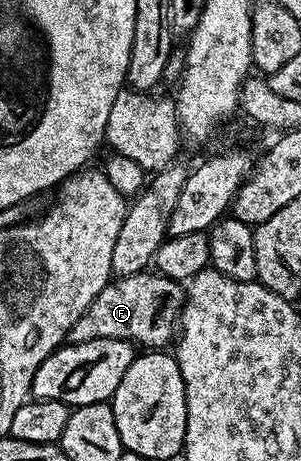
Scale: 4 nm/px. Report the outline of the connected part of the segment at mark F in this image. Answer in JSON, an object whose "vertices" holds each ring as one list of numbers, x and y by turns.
{"vertices":[[147,269,131,277,123,279,115,278,106,284,106,287,88,305,88,309,72,325,72,329,66,334,66,343,83,343,93,339,129,339,135,345,141,345,146,349,162,349,166,342,173,340,176,335,166,323,156,323,160,311,164,307,164,319,170,323,177,320,185,303,185,288,181,282,168,278,165,275]]}

